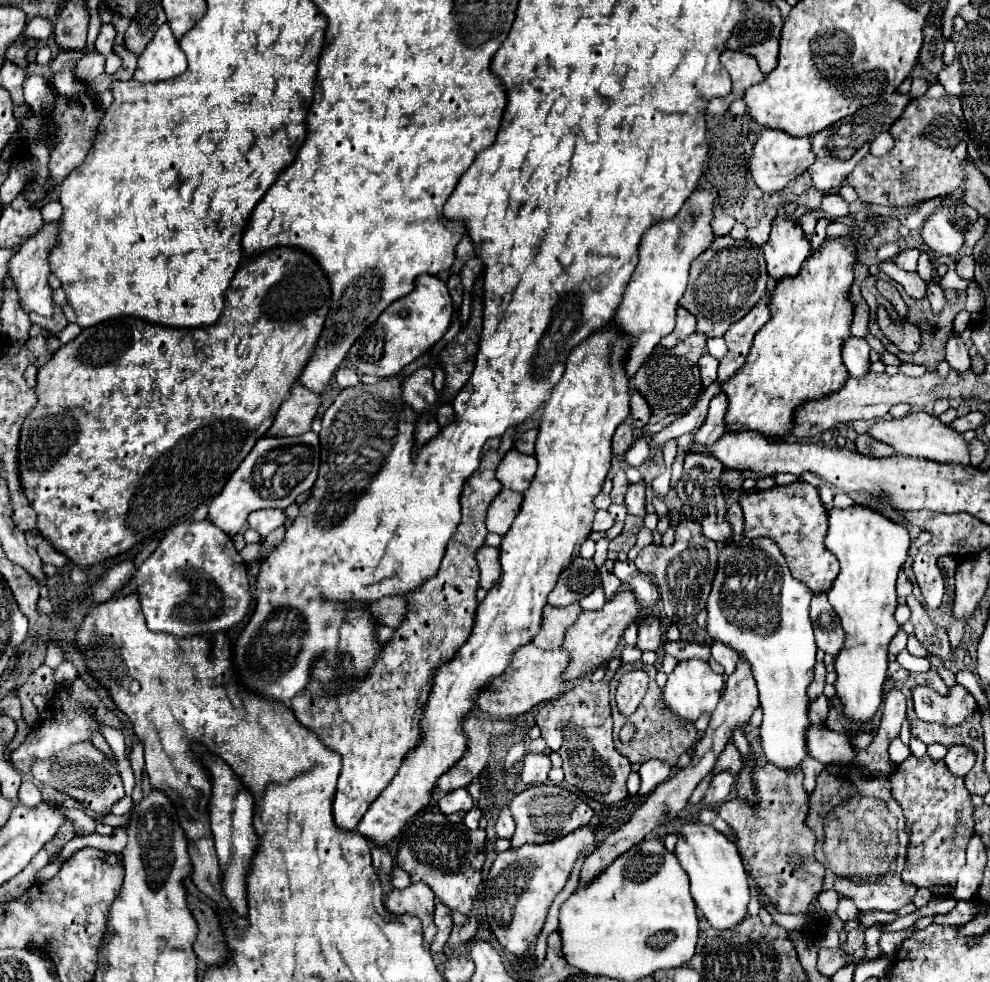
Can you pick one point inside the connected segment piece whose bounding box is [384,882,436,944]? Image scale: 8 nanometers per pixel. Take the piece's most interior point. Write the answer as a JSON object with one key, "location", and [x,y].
{"location":[417,899]}

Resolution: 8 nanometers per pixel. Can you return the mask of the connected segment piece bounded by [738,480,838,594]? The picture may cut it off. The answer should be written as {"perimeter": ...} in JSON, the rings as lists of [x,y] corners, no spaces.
{"perimeter":[[[794,482],[788,486],[774,486],[768,490],[740,492],[738,504],[744,510],[744,534],[748,538],[770,536],[778,542],[790,572],[796,580],[804,582],[812,592],[828,592],[832,580],[838,576],[838,558],[824,548],[828,530],[828,512],[820,500],[820,490],[808,482]]]}

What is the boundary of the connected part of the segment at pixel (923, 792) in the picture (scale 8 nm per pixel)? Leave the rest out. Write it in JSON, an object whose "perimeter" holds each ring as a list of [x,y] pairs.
{"perimeter":[[[910,754],[896,766],[890,776],[892,798],[902,806],[906,824],[910,824],[910,842],[902,880],[928,888],[934,896],[952,896],[954,880],[966,862],[966,844],[974,832],[974,804],[966,792],[964,780],[950,774],[944,760],[934,762],[930,756],[916,758]]]}

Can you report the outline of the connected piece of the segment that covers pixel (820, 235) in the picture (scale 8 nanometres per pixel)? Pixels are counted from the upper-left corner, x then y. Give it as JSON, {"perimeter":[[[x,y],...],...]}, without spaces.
{"perimeter":[[[820,218],[820,220],[816,222],[814,232],[810,234],[810,242],[812,242],[812,248],[814,248],[814,250],[818,250],[820,244],[826,240],[826,224],[828,224],[828,222],[830,222],[828,218]]]}

